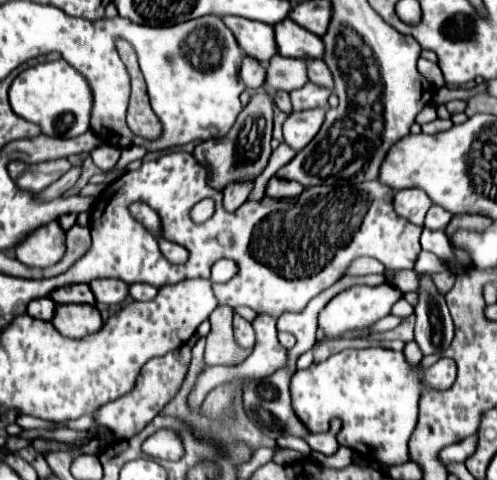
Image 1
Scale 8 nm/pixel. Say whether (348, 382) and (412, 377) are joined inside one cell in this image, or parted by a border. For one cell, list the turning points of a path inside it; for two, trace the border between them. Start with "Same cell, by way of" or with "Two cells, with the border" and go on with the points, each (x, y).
Same cell, by way of (360, 396)

